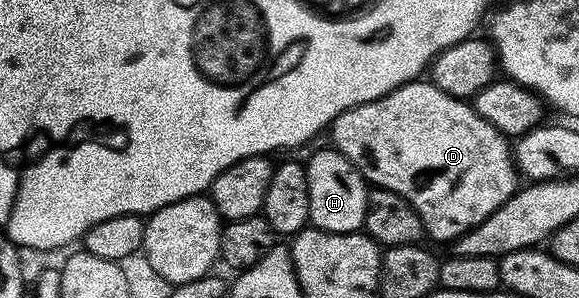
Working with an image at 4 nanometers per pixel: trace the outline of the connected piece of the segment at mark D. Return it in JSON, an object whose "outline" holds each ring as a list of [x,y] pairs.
{"outline":[[[429,79],[409,81],[406,85],[393,89],[379,99],[357,105],[355,108],[346,111],[346,113],[339,114],[333,120],[331,138],[337,152],[345,156],[361,172],[362,177],[365,178],[370,186],[386,189],[387,191],[395,191],[403,199],[407,199],[409,206],[417,212],[419,219],[425,225],[426,234],[430,238],[433,236],[437,241],[446,241],[446,243],[456,241],[464,233],[471,231],[479,223],[483,223],[483,219],[487,219],[487,215],[491,215],[503,203],[507,203],[507,199],[517,192],[519,188],[519,170],[514,150],[511,148],[510,138],[506,137],[504,133],[501,133],[495,127],[491,127],[491,123],[487,123],[487,119],[483,119],[483,115],[476,113],[468,100],[447,95],[447,91],[439,91],[439,87],[435,87],[432,80]]]}

